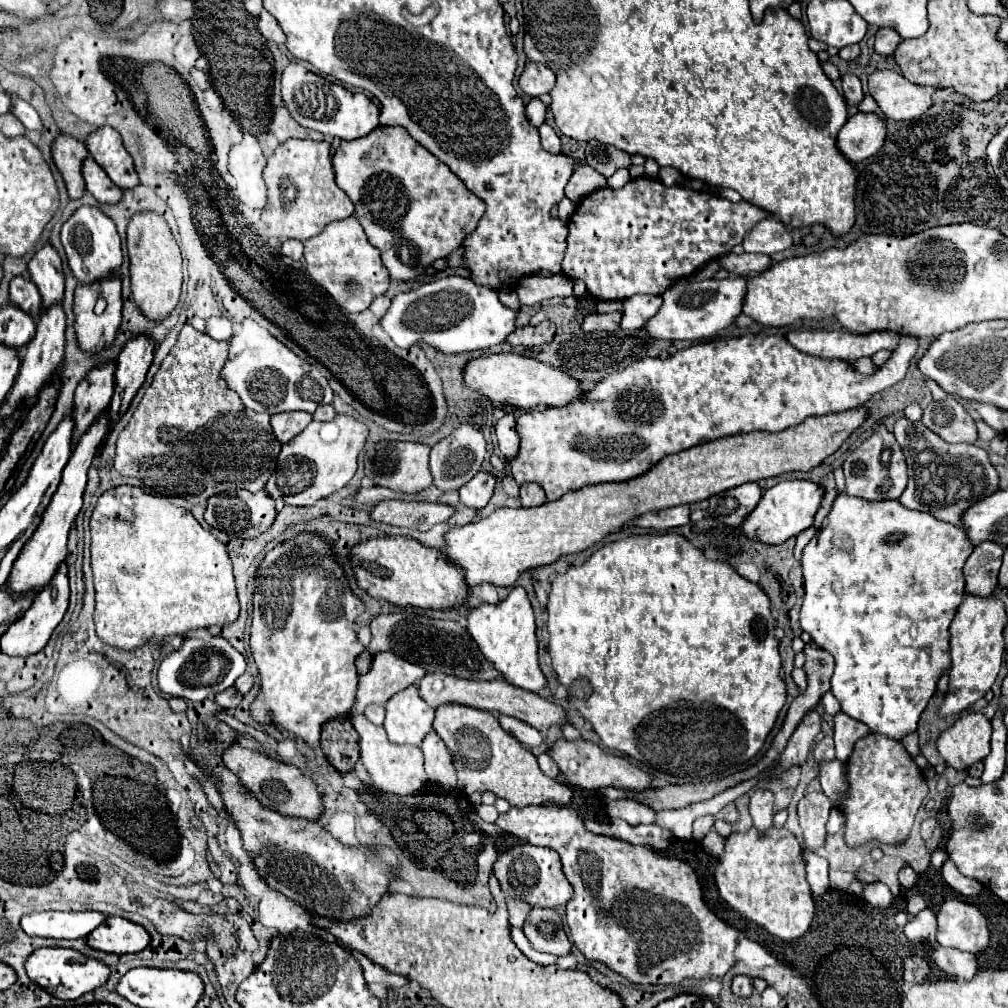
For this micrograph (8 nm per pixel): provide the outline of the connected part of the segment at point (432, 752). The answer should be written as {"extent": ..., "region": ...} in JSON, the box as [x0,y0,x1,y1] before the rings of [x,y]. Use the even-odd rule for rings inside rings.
{"extent":[421,730,457,792],"region":[[[431,730],[425,736],[425,740],[421,742],[421,750],[425,754],[425,772],[429,780],[439,784],[445,792],[453,792],[457,788],[457,776],[451,752],[447,750],[447,746],[443,744],[435,730]]]}

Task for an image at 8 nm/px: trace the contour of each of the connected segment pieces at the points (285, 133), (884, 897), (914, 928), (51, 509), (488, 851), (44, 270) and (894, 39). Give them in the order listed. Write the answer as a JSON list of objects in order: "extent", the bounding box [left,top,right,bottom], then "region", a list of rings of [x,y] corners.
[{"extent":[269,106,323,142],"region":[[[285,106],[275,108],[269,120],[269,132],[277,136],[279,142],[285,142],[289,138],[309,138],[309,140],[323,140],[323,136],[319,132],[311,132],[307,128],[301,128],[291,114],[287,112]]]},{"extent":[863,882,891,908],"region":[[[863,882],[863,896],[869,906],[873,908],[887,908],[891,904],[891,892],[883,882]]]},{"extent":[905,908,937,943],"region":[[[929,908],[921,910],[905,924],[905,934],[911,940],[929,940],[929,943],[933,943],[936,941],[936,931],[937,918]]]},{"extent":[9,416,107,596],"region":[[[101,416],[91,428],[89,432],[75,444],[75,452],[71,454],[71,460],[67,462],[67,468],[63,468],[63,478],[61,484],[57,488],[57,492],[51,498],[51,504],[47,506],[43,520],[39,524],[39,528],[35,530],[35,534],[31,536],[31,540],[23,546],[23,550],[19,552],[11,576],[9,576],[9,588],[13,594],[21,596],[29,590],[39,592],[43,586],[47,586],[57,570],[57,566],[63,562],[63,558],[67,556],[67,536],[69,530],[79,514],[79,510],[83,508],[83,492],[87,486],[87,472],[91,468],[91,462],[95,458],[95,450],[97,446],[105,440],[107,436],[107,416]]]},{"extent":[477,836,498,885],"region":[[[487,836],[487,840],[489,840],[489,842],[484,846],[483,853],[479,853],[477,857],[477,877],[481,883],[485,885],[488,884],[493,864],[498,856],[491,836]]]},{"extent":[29,244,63,308],"region":[[[45,244],[29,262],[29,274],[35,286],[39,288],[43,308],[63,300],[63,268],[61,258],[51,244]]]},{"extent":[875,28,901,56],"region":[[[879,28],[877,34],[875,34],[875,52],[883,54],[883,56],[893,54],[899,42],[901,42],[901,36],[895,30],[891,30],[891,28]]]}]

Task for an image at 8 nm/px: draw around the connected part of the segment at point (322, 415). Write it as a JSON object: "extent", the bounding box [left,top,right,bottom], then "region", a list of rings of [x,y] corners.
{"extent":[313,404,335,422],"region":[[[319,404],[319,408],[313,412],[313,418],[315,418],[315,420],[323,420],[323,422],[331,420],[333,416],[335,416],[333,404]]]}

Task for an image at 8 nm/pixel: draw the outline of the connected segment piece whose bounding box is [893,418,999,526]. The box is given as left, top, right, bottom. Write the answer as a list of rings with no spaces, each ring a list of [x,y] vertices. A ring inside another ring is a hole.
[[[899,418],[895,422],[893,434],[909,468],[909,484],[899,498],[905,508],[929,512],[953,526],[963,526],[963,512],[983,496],[991,496],[999,490],[999,474],[989,462],[987,450],[981,446],[949,444],[923,422],[911,422],[907,418]]]

